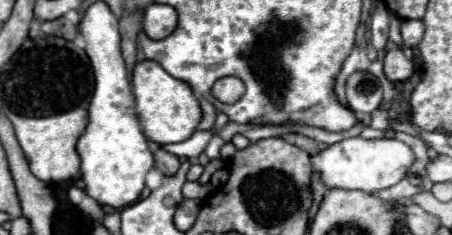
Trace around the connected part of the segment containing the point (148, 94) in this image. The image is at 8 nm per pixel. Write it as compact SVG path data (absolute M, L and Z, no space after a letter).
M143 60L135 66L133 92L135 92L135 102L137 102L137 116L141 120L143 132L149 138L149 142L155 142L161 146L183 142L197 130L197 124L203 116L197 96L193 94L187 82L173 78L157 62Z

